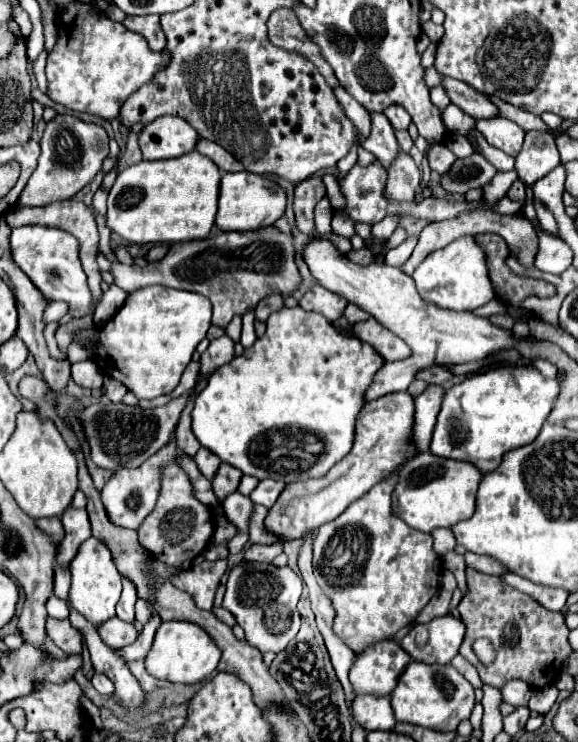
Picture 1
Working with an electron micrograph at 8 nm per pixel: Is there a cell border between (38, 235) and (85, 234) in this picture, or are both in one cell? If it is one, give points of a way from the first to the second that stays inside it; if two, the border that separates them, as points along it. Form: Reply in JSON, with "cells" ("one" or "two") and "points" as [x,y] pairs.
{"cells":"two","points":[[12,228],[25,225],[44,225],[45,227],[58,227],[71,233],[79,241],[80,260],[87,276],[89,289],[93,294],[95,307]]}

